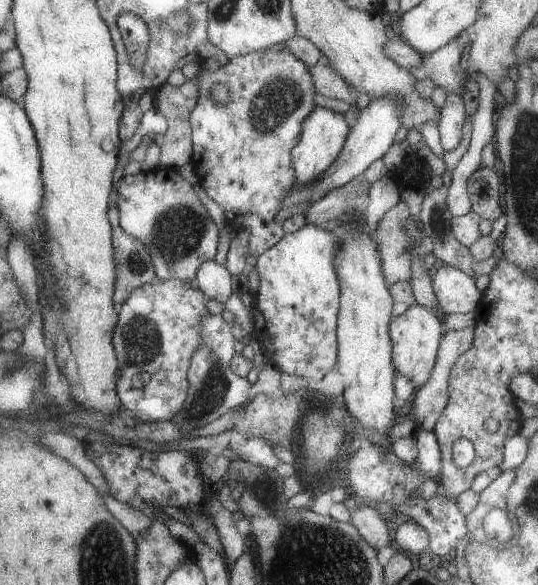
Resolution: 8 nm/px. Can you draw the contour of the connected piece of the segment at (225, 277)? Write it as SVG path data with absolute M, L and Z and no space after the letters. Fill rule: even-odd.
M216 259L202 264L198 269L196 280L210 299L214 298L224 306L233 295L234 282L232 282L232 273L228 272L226 265L221 265Z

